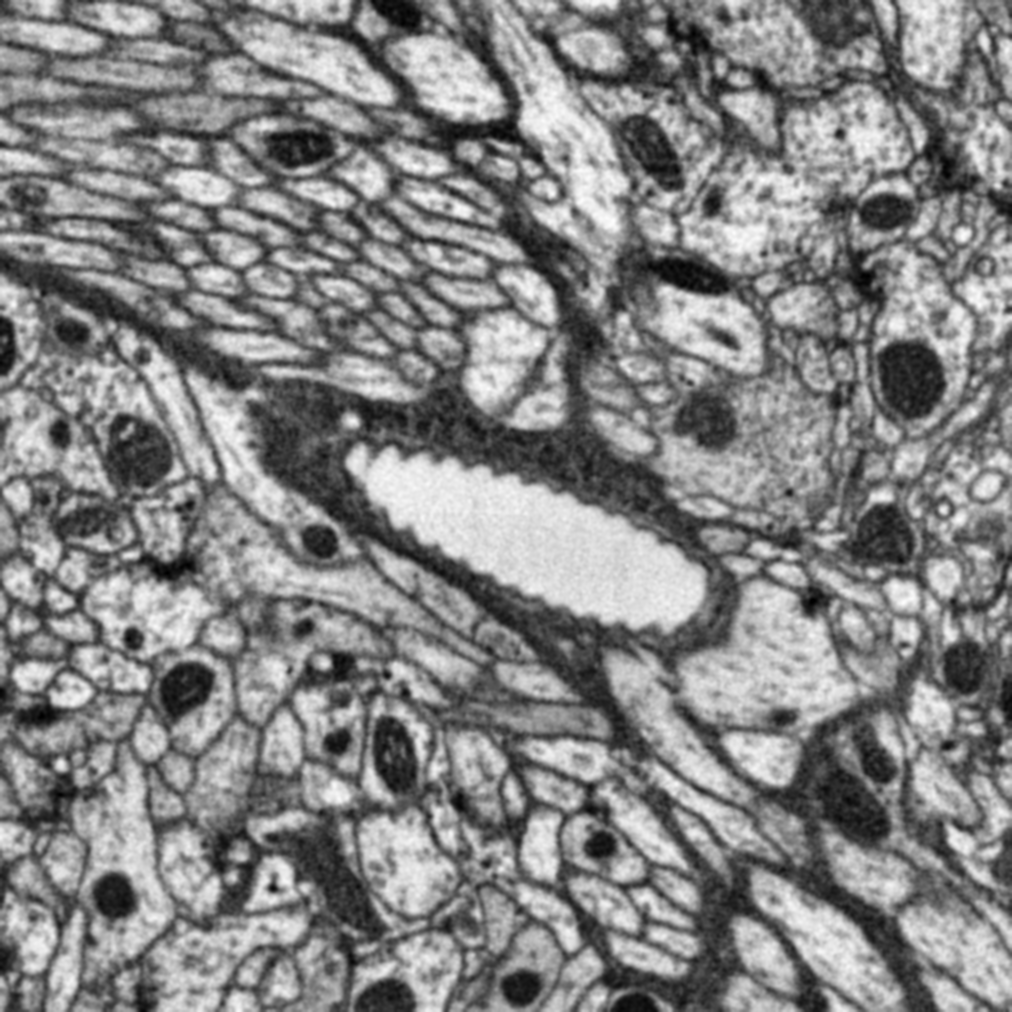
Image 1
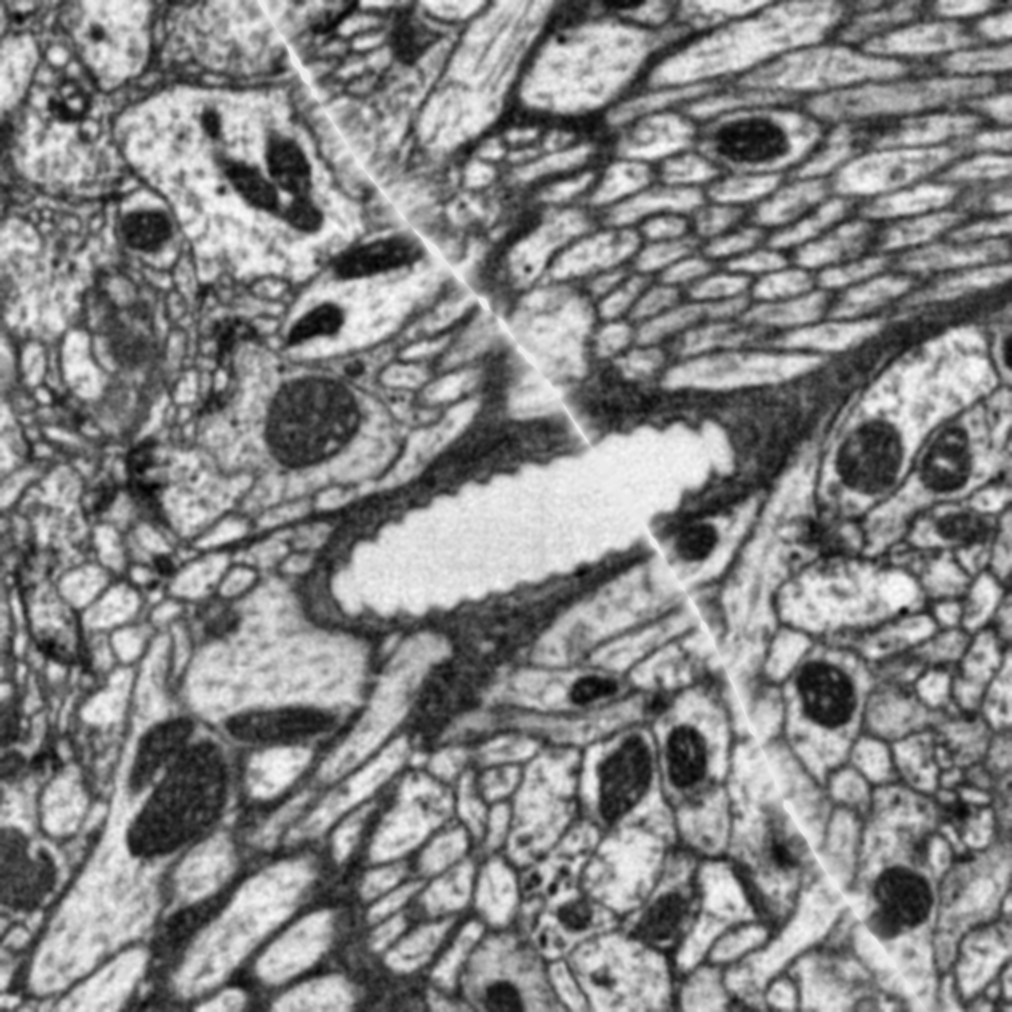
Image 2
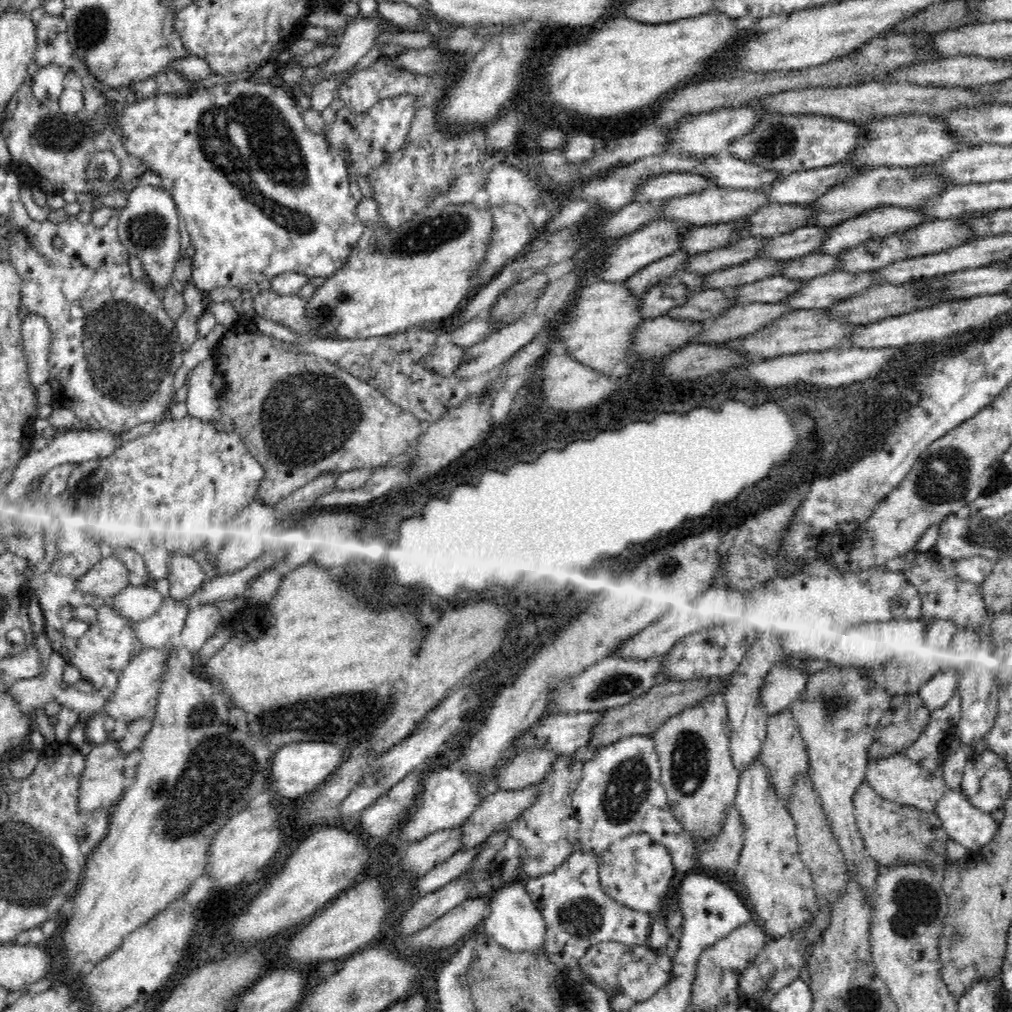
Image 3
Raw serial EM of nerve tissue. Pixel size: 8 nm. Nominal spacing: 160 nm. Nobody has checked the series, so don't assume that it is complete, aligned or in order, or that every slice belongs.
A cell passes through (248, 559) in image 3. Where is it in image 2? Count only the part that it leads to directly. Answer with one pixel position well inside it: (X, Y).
(197, 580)

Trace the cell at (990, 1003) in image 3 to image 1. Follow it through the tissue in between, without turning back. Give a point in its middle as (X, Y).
(27, 931)

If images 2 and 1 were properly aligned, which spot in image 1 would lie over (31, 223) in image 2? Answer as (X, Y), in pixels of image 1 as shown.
(988, 214)

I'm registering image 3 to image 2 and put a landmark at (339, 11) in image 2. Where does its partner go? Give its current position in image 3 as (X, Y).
(336, 14)

